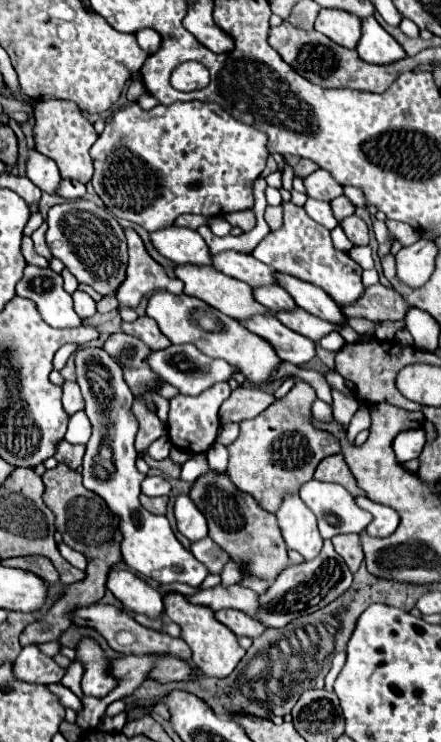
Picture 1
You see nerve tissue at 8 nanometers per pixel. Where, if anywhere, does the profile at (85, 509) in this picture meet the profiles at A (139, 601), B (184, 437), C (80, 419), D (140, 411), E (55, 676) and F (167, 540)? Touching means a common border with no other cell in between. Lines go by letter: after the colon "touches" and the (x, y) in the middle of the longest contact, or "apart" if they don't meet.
A: touches (106, 578)
B: apart
C: touches (74, 443)
D: apart
E: touches (29, 644)
F: touches (110, 510)

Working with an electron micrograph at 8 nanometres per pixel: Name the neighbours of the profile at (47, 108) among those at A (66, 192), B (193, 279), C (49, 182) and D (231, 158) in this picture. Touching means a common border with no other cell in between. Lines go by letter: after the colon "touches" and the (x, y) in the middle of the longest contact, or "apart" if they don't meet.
A: touches (74, 179)
B: apart
C: touches (52, 160)
D: touches (91, 158)

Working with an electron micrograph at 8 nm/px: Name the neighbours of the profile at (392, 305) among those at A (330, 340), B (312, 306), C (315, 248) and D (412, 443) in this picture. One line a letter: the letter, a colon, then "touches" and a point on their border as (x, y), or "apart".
A: apart
B: touches (342, 312)
C: touches (354, 301)
D: apart

